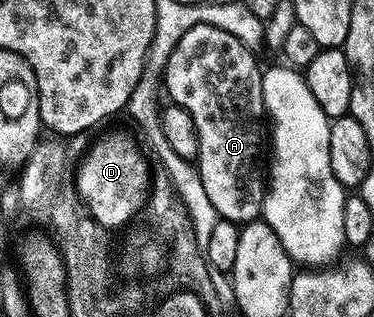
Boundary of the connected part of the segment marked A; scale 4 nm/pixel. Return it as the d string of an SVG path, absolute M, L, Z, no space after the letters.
M197 24L176 42L176 50L166 63L164 88L170 91L169 99L180 105L188 114L192 114L192 122L196 122L196 130L200 134L200 150L196 167L204 182L204 190L216 206L219 217L231 220L239 226L259 219L262 214L262 200L268 187L264 179L264 160L262 164L262 128L264 105L262 102L262 74L258 68L258 60L253 51L240 42L228 30L220 30L217 24Z

